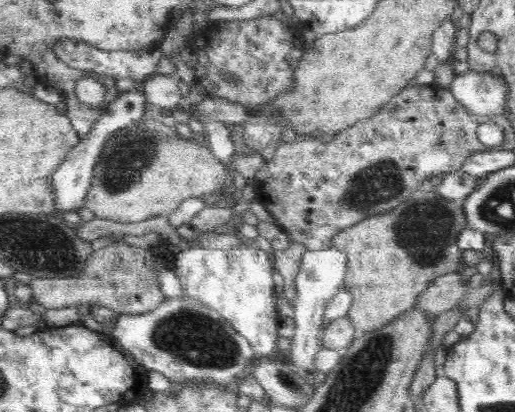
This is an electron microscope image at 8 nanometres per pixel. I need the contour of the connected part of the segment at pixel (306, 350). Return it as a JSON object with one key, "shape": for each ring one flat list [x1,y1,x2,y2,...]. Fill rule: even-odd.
{"shape":[[333,247,321,251,306,250,301,256,299,271,295,275,295,331,286,360,295,364,304,375,309,375,313,370,314,357,321,348,324,311,330,299,337,295,339,288,344,285,346,265,347,254]]}

